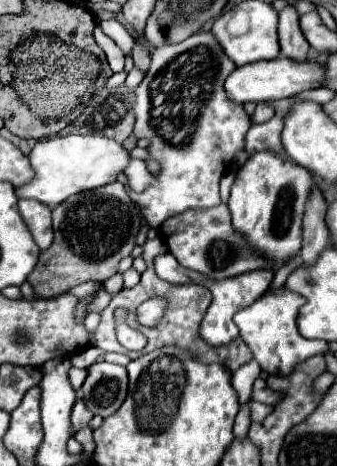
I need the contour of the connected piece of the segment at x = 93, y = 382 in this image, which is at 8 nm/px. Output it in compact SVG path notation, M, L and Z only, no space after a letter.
M95 362L87 372L79 398L95 416L115 414L127 396L127 370L109 362Z

